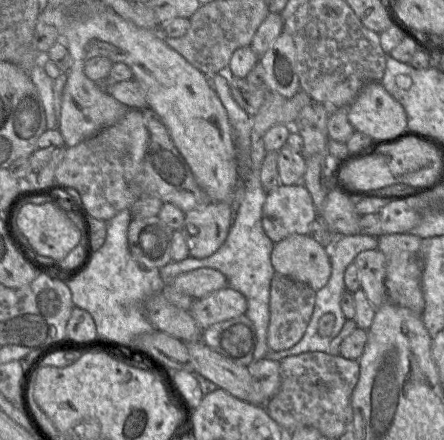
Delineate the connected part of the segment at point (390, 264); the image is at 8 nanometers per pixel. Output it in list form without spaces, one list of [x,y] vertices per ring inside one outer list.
[[[404,233],[383,234],[377,239],[377,249],[386,258],[385,286],[388,292],[388,300],[395,305],[406,307],[422,316],[424,310],[422,276],[425,267],[422,238],[410,233]]]

